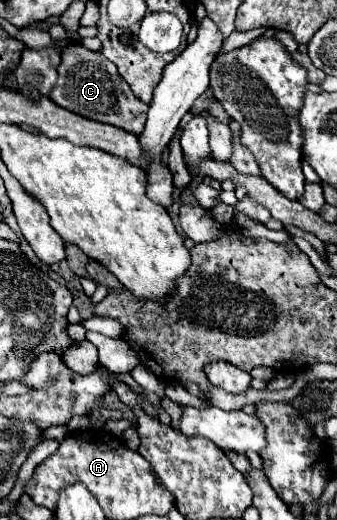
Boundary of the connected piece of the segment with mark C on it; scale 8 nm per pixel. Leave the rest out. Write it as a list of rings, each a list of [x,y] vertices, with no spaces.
[[[71,42],[63,50],[61,56],[63,58],[61,58],[59,68],[57,68],[59,78],[49,94],[49,98],[57,106],[61,106],[65,110],[73,110],[75,114],[79,114],[83,118],[111,124],[111,126],[117,126],[117,128],[133,132],[133,134],[143,132],[145,122],[147,122],[143,102],[131,92],[129,84],[119,76],[117,66],[113,62],[109,62],[101,52],[87,50],[79,42],[75,42],[75,44]]]

